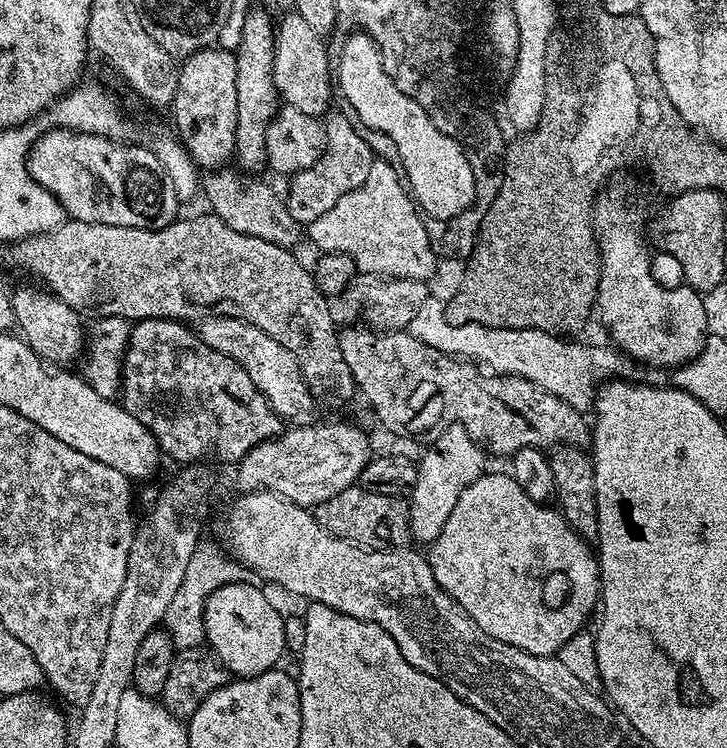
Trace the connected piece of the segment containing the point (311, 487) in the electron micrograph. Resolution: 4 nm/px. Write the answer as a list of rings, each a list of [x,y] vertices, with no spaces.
[[[313,422],[289,427],[274,439],[264,440],[251,448],[235,465],[236,484],[241,493],[273,492],[298,506],[312,510],[317,504],[326,502],[326,498],[334,498],[334,494],[342,494],[342,490],[353,487],[359,481],[369,459],[368,440],[354,425]]]

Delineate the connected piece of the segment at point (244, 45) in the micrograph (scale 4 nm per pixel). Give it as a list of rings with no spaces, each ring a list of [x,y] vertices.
[[[259,6],[253,7],[242,27],[241,44],[235,50],[238,70],[238,122],[236,123],[236,154],[239,167],[256,168],[265,163],[264,136],[270,119],[276,115],[278,97],[274,86],[274,50],[276,29]]]

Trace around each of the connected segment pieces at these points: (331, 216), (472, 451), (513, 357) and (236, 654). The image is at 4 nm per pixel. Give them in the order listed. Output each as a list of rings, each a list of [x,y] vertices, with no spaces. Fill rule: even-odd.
[[[373,159],[366,182],[350,190],[350,194],[342,194],[322,218],[307,225],[306,236],[320,252],[347,254],[356,264],[357,273],[428,282],[436,272],[436,252],[424,225],[425,217],[410,195],[397,165],[392,164]]]
[[[460,424],[447,428],[435,442],[429,443],[425,448],[428,449],[425,450],[424,457],[419,457],[418,478],[410,493],[408,531],[413,541],[417,540],[418,543],[424,544],[420,546],[431,546],[438,538],[438,534],[442,534],[442,526],[446,526],[455,504],[458,503],[458,498],[462,498],[462,490],[466,490],[466,486],[473,484],[479,476],[485,475],[486,452],[474,438],[470,438],[470,434],[466,434],[466,430]]]
[[[436,298],[422,302],[418,314],[414,314],[408,323],[407,331],[414,338],[426,342],[426,346],[434,346],[450,356],[467,358],[481,365],[489,364],[484,366],[493,373],[525,376],[542,390],[581,410],[591,409],[601,383],[617,375],[617,353],[611,347],[587,348],[584,344],[564,344],[568,342],[540,328],[489,328],[479,322],[453,322],[446,311],[445,301],[443,304]]]
[[[224,584],[214,590],[205,602],[205,634],[207,647],[220,659],[220,663],[233,677],[247,678],[261,676],[263,672],[271,672],[277,667],[280,655],[285,655],[286,634],[284,633],[284,616],[268,601],[262,589],[251,584]]]

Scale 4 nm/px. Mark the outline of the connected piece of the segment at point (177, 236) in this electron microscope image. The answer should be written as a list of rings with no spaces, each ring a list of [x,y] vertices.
[[[213,214],[207,216],[192,216],[189,220],[177,218],[173,224],[153,230],[150,228],[131,228],[130,226],[106,226],[105,224],[91,224],[90,222],[82,222],[71,218],[65,219],[64,223],[59,224],[57,228],[49,232],[40,232],[37,236],[28,236],[25,240],[15,241],[11,245],[12,248],[12,264],[16,268],[21,268],[24,272],[29,272],[33,276],[33,281],[39,282],[47,291],[54,296],[59,296],[62,302],[66,302],[70,307],[75,308],[81,314],[93,312],[93,317],[111,316],[125,322],[135,322],[138,320],[178,320],[183,321],[184,316],[191,314],[195,308],[208,308],[213,313],[221,316],[233,316],[239,320],[250,322],[254,326],[258,326],[258,330],[262,330],[266,334],[270,334],[270,338],[274,338],[274,342],[278,342],[282,346],[286,346],[286,350],[290,350],[296,355],[296,360],[300,367],[304,370],[304,380],[308,384],[308,389],[312,391],[313,396],[321,405],[336,404],[339,400],[348,400],[354,396],[354,385],[352,383],[352,375],[350,374],[350,366],[346,366],[346,358],[342,358],[342,350],[340,349],[340,338],[338,335],[338,324],[332,321],[332,308],[329,297],[324,296],[318,290],[318,286],[314,282],[311,271],[307,267],[296,261],[295,251],[289,250],[282,245],[276,245],[274,242],[264,241],[262,238],[251,237],[250,234],[239,233],[232,230],[226,222],[222,221]]]

